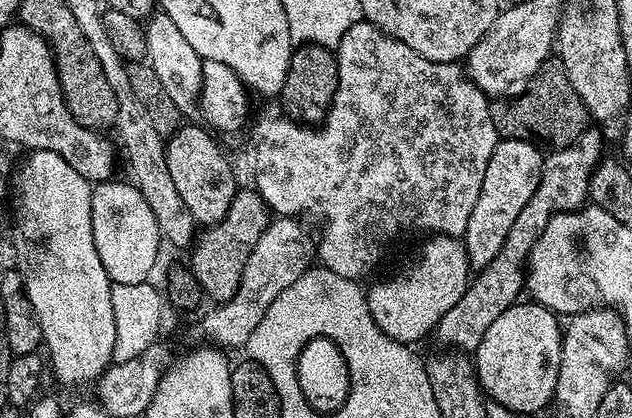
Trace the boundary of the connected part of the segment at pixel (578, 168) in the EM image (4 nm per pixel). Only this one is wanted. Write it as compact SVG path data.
M587 127L574 144L566 148L551 151L543 159L540 182L536 186L536 194L520 210L516 222L508 232L500 253L492 258L487 267L482 268L467 285L464 294L452 309L444 314L438 324L436 336L448 343L449 347L473 352L478 348L484 331L492 326L505 310L519 301L519 294L525 289L525 273L532 246L538 241L540 234L546 229L548 222L558 212L576 212L590 198L590 179L599 160L603 159L602 144L604 137L597 127Z

